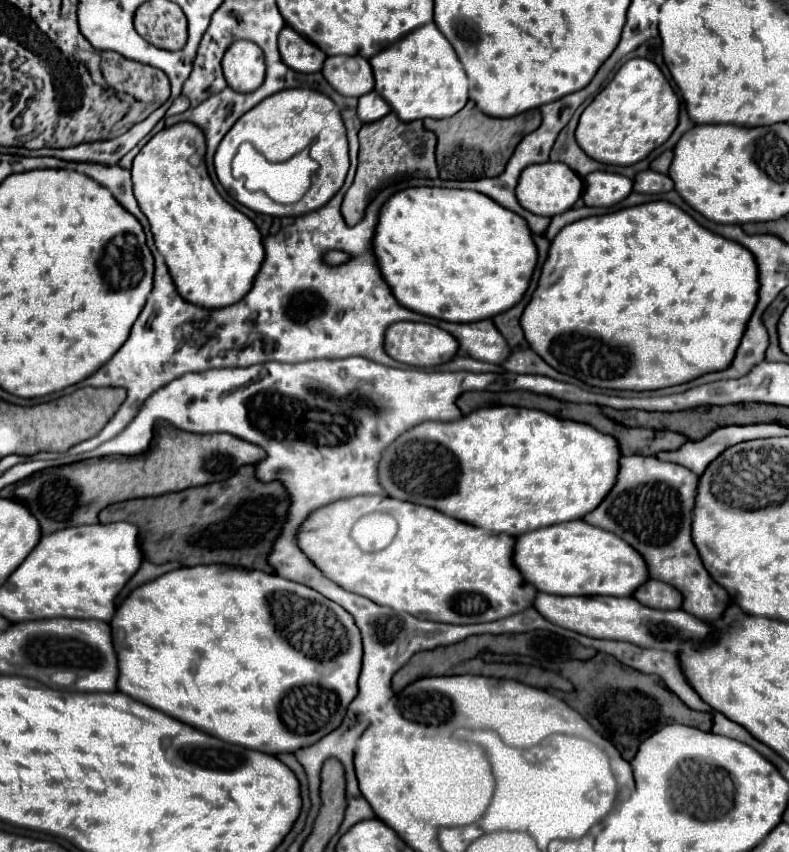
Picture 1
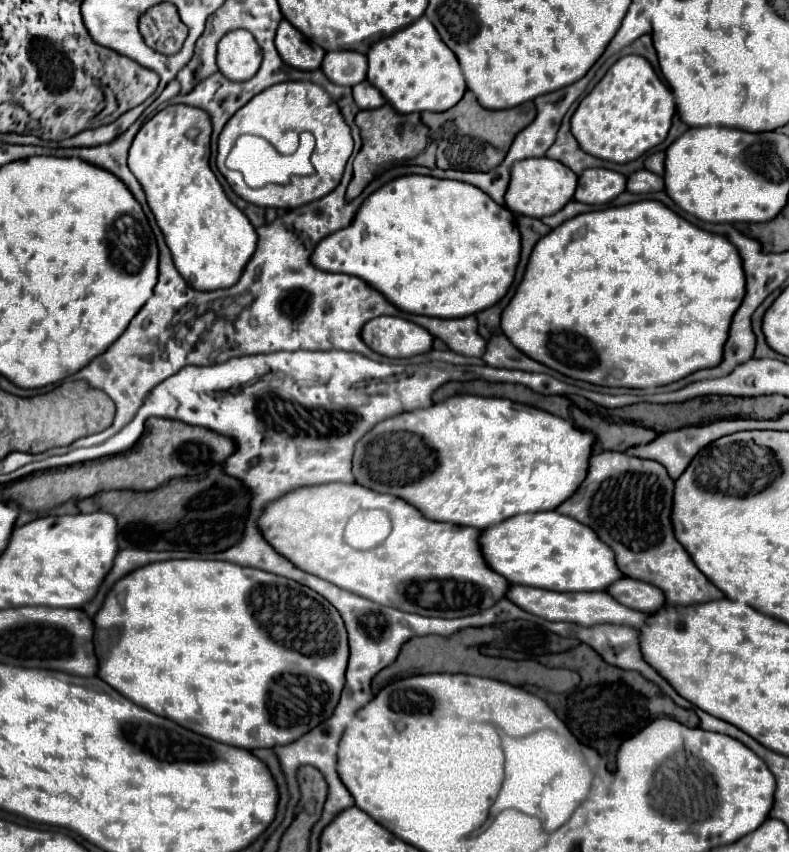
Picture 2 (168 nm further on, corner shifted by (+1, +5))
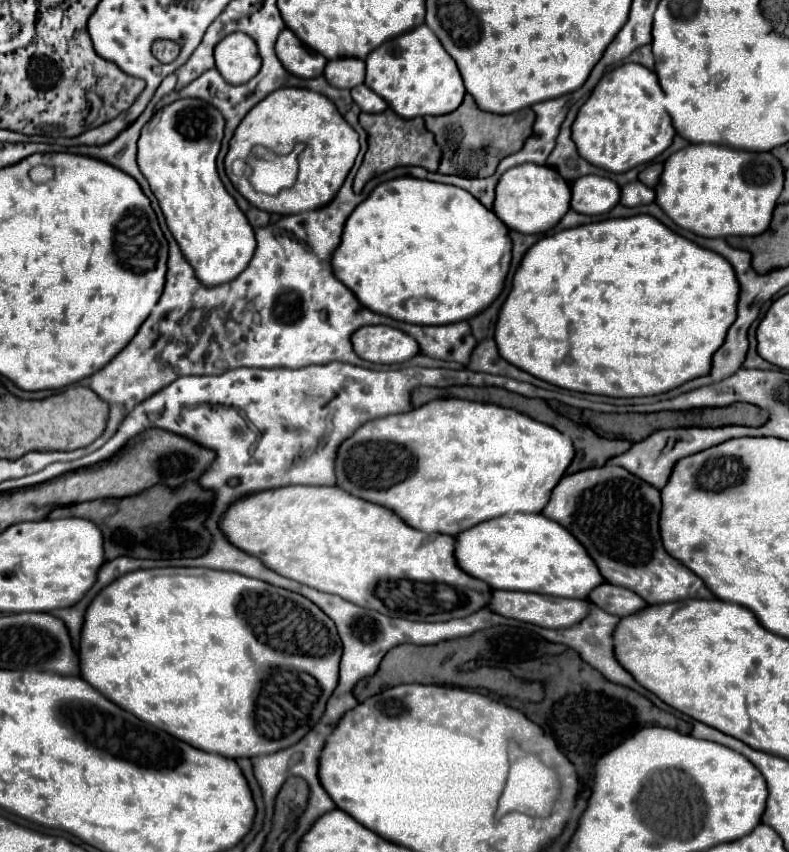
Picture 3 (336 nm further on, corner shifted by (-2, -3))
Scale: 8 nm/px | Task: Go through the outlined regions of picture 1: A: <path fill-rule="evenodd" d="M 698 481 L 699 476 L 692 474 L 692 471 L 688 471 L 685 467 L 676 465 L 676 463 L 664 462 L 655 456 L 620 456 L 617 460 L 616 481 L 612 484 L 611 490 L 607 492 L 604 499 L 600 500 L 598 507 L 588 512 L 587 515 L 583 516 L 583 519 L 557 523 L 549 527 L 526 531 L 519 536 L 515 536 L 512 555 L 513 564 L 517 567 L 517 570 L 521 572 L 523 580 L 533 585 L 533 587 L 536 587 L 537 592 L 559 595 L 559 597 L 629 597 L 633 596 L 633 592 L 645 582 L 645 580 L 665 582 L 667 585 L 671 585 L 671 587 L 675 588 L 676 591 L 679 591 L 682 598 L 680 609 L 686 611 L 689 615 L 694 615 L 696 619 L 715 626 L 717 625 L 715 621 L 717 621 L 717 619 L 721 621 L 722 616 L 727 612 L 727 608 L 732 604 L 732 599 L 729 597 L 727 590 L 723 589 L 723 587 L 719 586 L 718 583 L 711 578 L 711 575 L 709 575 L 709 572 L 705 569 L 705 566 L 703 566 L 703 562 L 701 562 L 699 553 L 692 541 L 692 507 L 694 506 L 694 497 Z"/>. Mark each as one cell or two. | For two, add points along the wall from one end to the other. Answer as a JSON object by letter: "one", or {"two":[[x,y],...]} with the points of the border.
{"A":{"two":[[582,521],[616,534],[631,546],[643,560],[648,579]]}}

